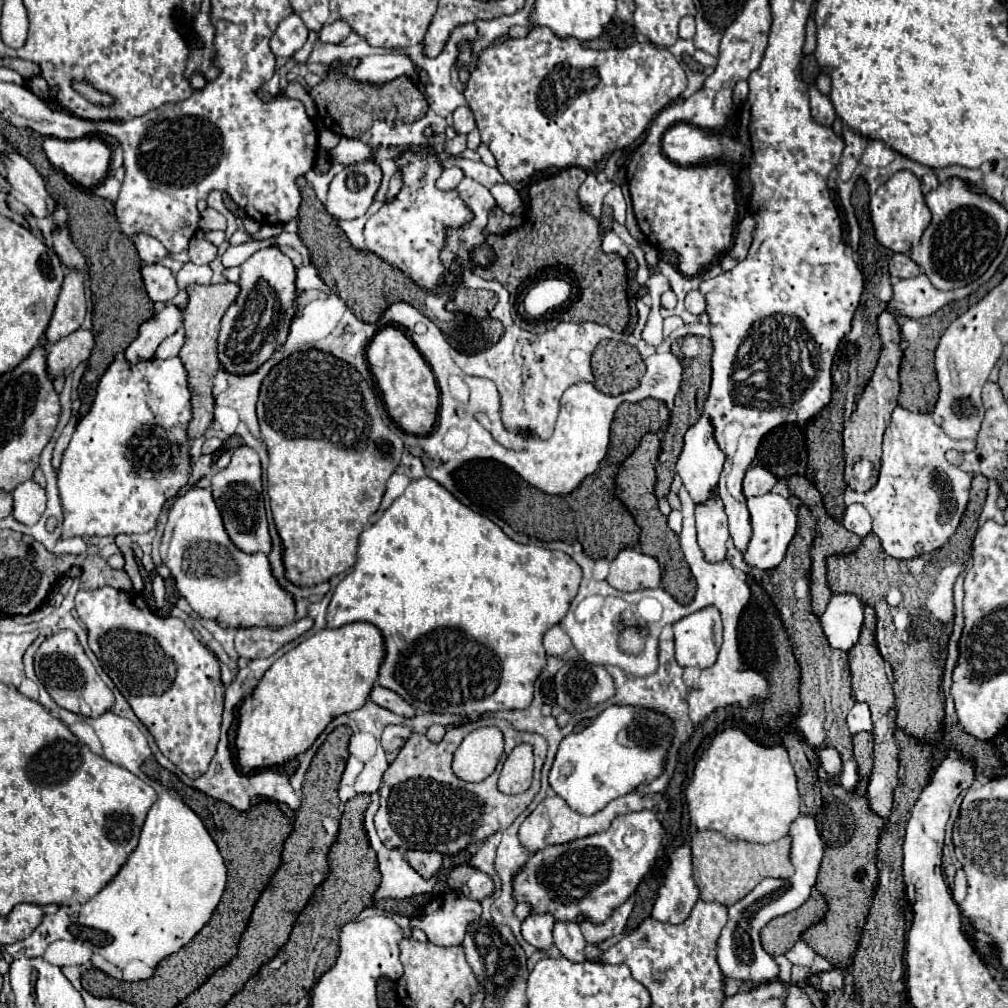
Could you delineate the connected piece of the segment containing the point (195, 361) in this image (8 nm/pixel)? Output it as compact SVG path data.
M223 282L223 284L209 284L209 286L197 286L191 284L187 286L189 294L189 304L183 312L183 326L185 326L185 344L179 352L191 380L191 392L193 392L193 420L189 428L191 438L199 438L205 434L209 424L213 422L213 378L221 366L217 358L217 334L221 326L221 318L225 310L237 300L239 296L239 286L233 282Z

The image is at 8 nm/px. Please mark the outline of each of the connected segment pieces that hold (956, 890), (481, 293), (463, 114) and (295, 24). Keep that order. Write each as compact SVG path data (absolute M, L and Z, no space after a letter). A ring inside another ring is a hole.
M957 870L957 876L955 876L955 884L953 884L953 898L957 904L963 902L967 894L967 876L963 870Z
M457 288L455 298L447 302L449 312L463 312L473 318L489 318L489 312L498 302L498 296L490 290L471 290L471 288Z
M459 106L459 108L453 112L453 128L455 128L459 134L469 134L469 132L475 128L473 112L471 112L467 106Z
M297 14L287 16L275 30L271 38L271 50L275 56L285 56L291 58L305 42L307 42L307 26Z

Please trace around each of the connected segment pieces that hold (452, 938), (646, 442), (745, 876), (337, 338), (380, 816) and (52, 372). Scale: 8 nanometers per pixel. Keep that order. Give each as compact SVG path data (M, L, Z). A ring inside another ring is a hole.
M449 892L431 900L423 912L411 920L411 926L421 928L425 934L432 934L432 943L437 946L459 946L467 924L479 916L479 902L473 902L459 892Z
M645 434L641 444L637 446L637 450L623 462L623 466L617 472L617 494L623 500L623 504L629 508L629 512L633 514L637 526L641 528L641 536L639 536L639 544L641 544L641 552L647 556L653 556L655 560L659 560L659 566L663 568L663 588L679 602L679 604L689 604L695 596L697 584L695 578L691 576L691 570L687 568L687 562L683 560L683 552L679 546L679 536L667 526L667 518L659 512L657 506L657 498L655 498L655 464L657 464L657 456L659 456L659 438L657 434Z
M699 830L691 838L693 854L693 878L701 890L701 900L719 902L723 906L733 906L743 896L747 896L765 878L787 878L793 872L789 860L791 838L785 836L777 842L759 844L745 840L729 840L725 834L715 830Z
M347 310L339 326L327 338L315 342L315 348L323 352L331 352L333 356L355 366L365 380L373 380L365 360L365 350L377 332L379 332L377 324L365 324L357 320L351 310Z
M485 718L461 726L451 726L447 728L447 734L439 744L429 742L425 734L413 734L381 778L381 788L379 788L381 802L375 814L375 830L387 848L397 848L403 852L435 850L441 854L457 854L469 844L483 842L495 832L507 830L513 824L513 820L531 804L531 800L539 792L539 776L541 776L541 766L545 762L545 754L547 754L547 740L543 740L543 736L531 732L517 732L515 728L511 728L511 724L507 724L507 720L499 720L499 718ZM481 726L497 726L505 738L505 750L495 772L489 778L485 778L485 782L469 784L459 780L451 772L451 760L461 740L471 730ZM523 742L531 744L535 754L533 784L527 792L517 796L501 794L497 790L497 778L501 766L509 756L509 752Z
M75 330L69 336L57 340L49 346L47 370L51 378L71 374L81 362L87 362L95 346L95 336L91 330Z

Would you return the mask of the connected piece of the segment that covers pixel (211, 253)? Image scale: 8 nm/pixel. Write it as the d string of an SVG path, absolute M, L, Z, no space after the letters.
M193 238L189 244L189 256L193 264L209 264L217 258L217 246L213 246L209 240Z

